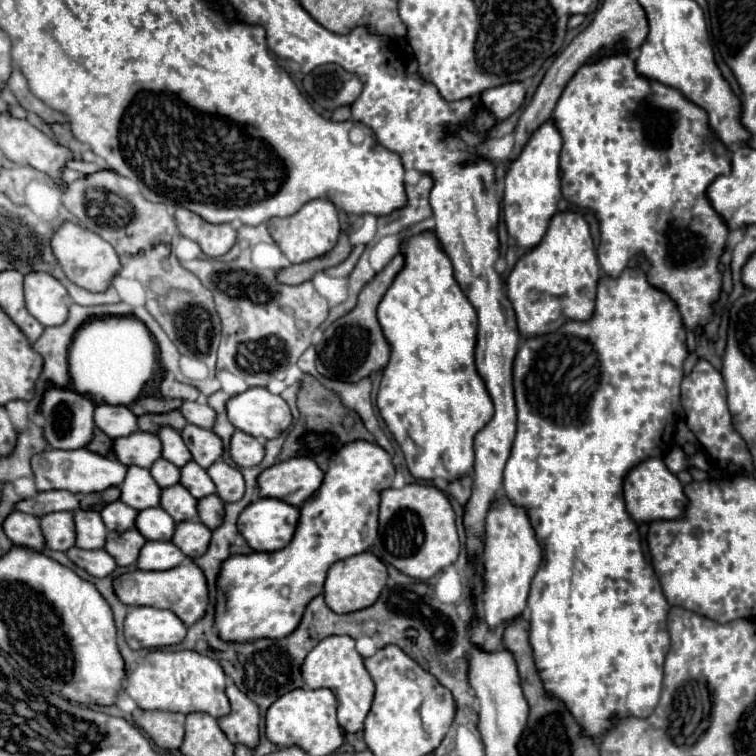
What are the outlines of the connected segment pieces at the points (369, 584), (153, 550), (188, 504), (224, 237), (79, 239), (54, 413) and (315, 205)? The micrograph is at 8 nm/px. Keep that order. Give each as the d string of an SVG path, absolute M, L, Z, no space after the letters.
M371 551L341 559L341 561L333 563L333 567L327 573L325 603L329 603L329 607L335 613L351 613L351 611L371 607L377 601L379 593L383 591L385 581L387 581L387 567Z
M147 541L137 559L137 567L143 571L165 571L177 567L187 555L181 553L171 541Z
M173 485L163 489L161 493L161 507L177 521L195 521L197 519L197 499L183 487Z
M177 209L175 219L177 219L177 227L181 235L197 241L207 257L225 255L237 239L237 231L231 223L215 225L215 223L201 219L197 213L189 209Z
M63 223L55 235L53 235L53 253L57 255L65 275L79 287L87 289L87 291L93 291L93 293L103 293L109 289L111 281L115 279L115 275L121 271L121 261L119 261L119 255L117 251L105 241L101 239L97 233L77 225L77 223Z
M51 387L41 403L41 413L45 417L45 439L53 449L81 449L85 447L91 439L93 439L93 431L95 431L95 421L93 421L93 411L95 411L95 403L77 393L77 391L69 391L69 389L59 389L59 387Z
M311 199L291 217L271 217L267 221L267 227L273 241L281 247L281 251L291 263L303 263L303 261L311 261L315 257L325 255L327 251L335 247L339 231L341 231L337 207L329 203L327 199Z

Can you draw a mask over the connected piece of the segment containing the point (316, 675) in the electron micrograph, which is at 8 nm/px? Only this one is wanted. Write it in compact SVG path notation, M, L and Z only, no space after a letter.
M331 635L315 645L315 649L305 657L301 665L303 681L309 689L327 687L337 697L337 721L345 733L355 733L363 729L363 721L371 709L373 701L373 681L363 665L363 657L355 649L355 639L349 635Z

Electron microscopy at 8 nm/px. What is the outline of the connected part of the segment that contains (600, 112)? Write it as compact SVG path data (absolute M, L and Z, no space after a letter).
M609 55L609 59L599 59L597 63L589 63L585 67L581 67L573 79L567 83L561 99L557 101L557 107L553 111L553 123L557 127L557 131L563 137L563 149L561 149L561 193L563 197L573 203L575 207L585 207L585 209L593 209L595 217L599 221L599 233L601 233L601 241L597 247L597 259L603 267L603 273L609 277L619 277L621 271L627 267L629 259L643 255L651 269L647 271L647 281L667 293L675 305L677 311L681 313L683 319L683 327L687 331L697 331L699 327L705 327L711 317L713 317L713 305L721 295L721 271L719 271L719 261L721 255L725 251L725 243L727 243L727 235L729 235L729 227L727 223L721 219L721 215L713 209L709 197L707 197L707 187L715 181L715 177L719 177L721 173L729 173L731 171L731 155L729 155L729 147L721 143L721 139L711 131L709 127L709 117L707 111L701 109L699 105L695 105L693 101L689 101L681 91L663 85L659 81L647 79L643 75L639 75L635 71L635 61L629 55Z

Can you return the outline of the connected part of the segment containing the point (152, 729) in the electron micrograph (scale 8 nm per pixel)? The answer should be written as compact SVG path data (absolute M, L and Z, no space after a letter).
M135 709L133 721L139 725L157 747L175 751L183 743L183 731L185 731L185 715L183 713L171 713L171 711L145 711Z

